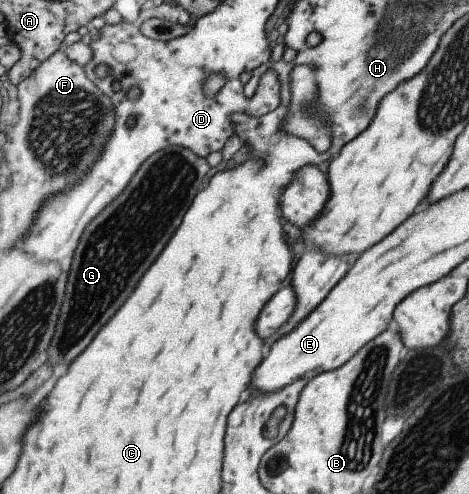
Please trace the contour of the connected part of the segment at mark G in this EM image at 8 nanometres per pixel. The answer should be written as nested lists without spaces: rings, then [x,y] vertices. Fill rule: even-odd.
[[[170,146],[140,165],[126,189],[92,218],[73,251],[66,291],[49,346],[48,365],[70,363],[132,293],[134,285],[158,257],[194,195],[202,189],[208,165],[188,148]],[[136,231],[136,239],[128,239]]]

